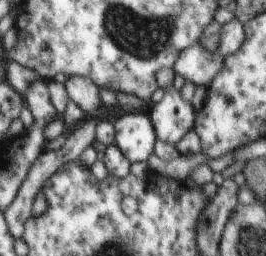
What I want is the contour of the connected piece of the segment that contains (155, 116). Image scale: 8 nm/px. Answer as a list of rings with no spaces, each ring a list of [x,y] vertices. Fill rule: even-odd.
[[[173,84],[163,88],[165,96],[158,105],[150,105],[148,115],[159,142],[177,144],[193,129],[196,112]]]

